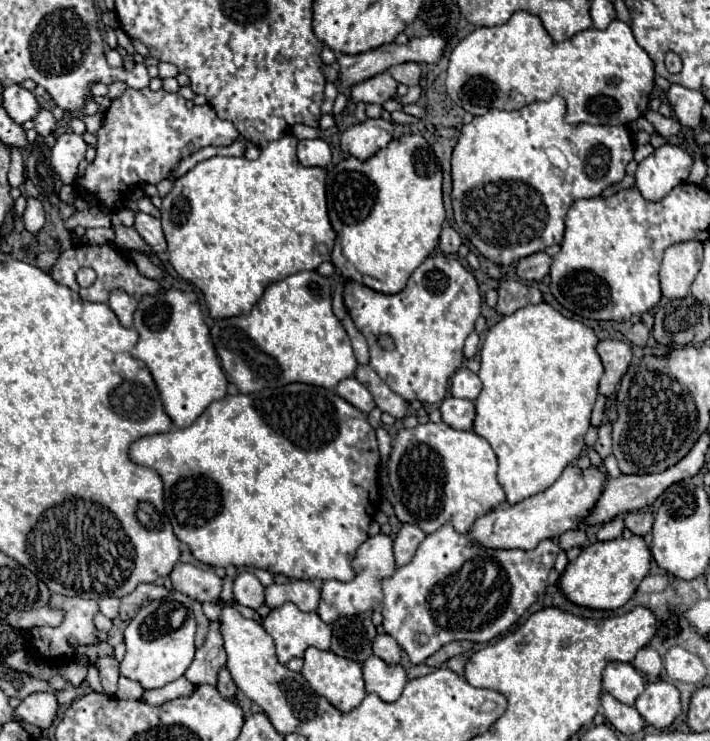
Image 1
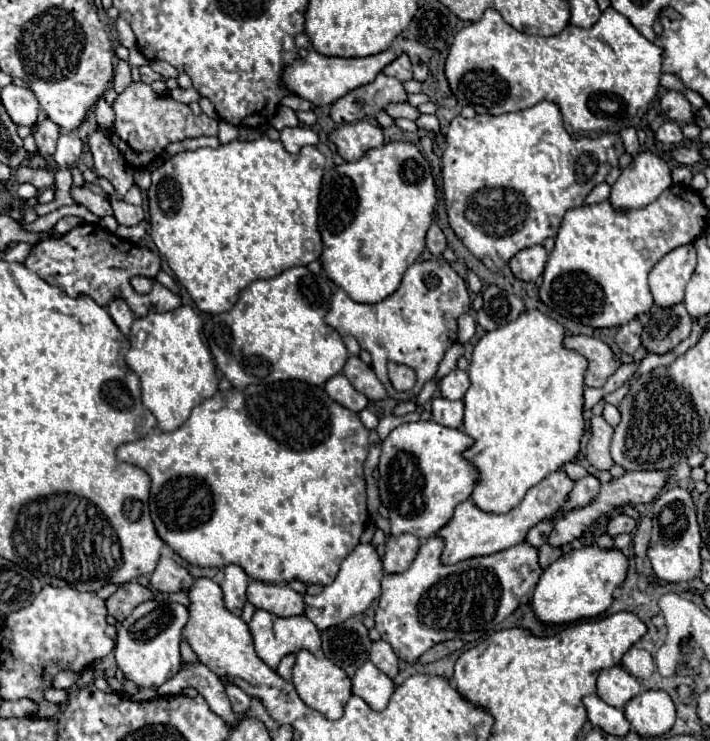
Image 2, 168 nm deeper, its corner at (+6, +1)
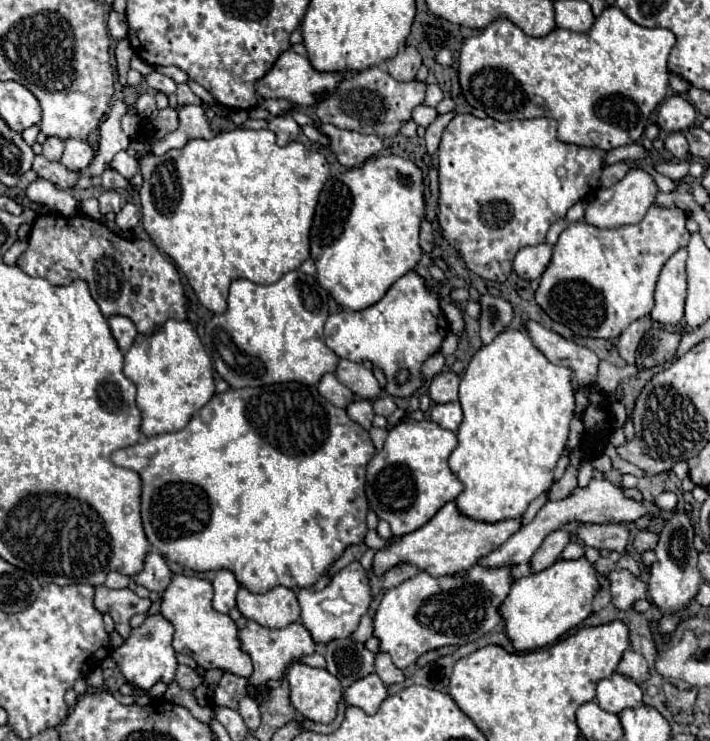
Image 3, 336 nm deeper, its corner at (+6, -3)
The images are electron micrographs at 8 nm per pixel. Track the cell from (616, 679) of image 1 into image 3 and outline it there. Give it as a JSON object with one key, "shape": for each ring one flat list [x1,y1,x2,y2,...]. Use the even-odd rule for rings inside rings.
{"shape":[[613,672,597,684,597,702,603,710,621,714,625,708,643,704,643,692,631,678]]}

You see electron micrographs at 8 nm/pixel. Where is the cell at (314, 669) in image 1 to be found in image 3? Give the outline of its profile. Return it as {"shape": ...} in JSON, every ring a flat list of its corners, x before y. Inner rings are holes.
{"shape":[[293,662,287,670,291,704,305,718,321,724,331,724,337,716,343,688,339,678,333,678,327,670,311,668]]}

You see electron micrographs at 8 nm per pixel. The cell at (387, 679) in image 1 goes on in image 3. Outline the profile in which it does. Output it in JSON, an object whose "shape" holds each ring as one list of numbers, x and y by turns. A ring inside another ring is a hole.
{"shape":[[375,672,359,678,345,690,345,702,349,706,365,710,367,714,375,714,387,696,389,696,387,686,381,682,381,678]]}

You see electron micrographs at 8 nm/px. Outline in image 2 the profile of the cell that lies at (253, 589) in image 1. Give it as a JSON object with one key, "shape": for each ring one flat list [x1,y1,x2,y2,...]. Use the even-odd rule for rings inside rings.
{"shape":[[229,564,225,566,225,578,221,580,221,590,223,590,223,600,225,600,225,608,227,610,235,610,235,608,243,608,247,602,245,590,249,584,249,576,243,572,241,566]]}

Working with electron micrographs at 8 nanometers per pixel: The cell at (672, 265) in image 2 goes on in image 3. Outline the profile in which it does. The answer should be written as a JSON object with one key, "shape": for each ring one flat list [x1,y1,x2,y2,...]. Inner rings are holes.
{"shape":[[677,250,663,266,655,286,655,308,651,318,661,324,679,324,683,318,683,306,687,298,687,250]]}

